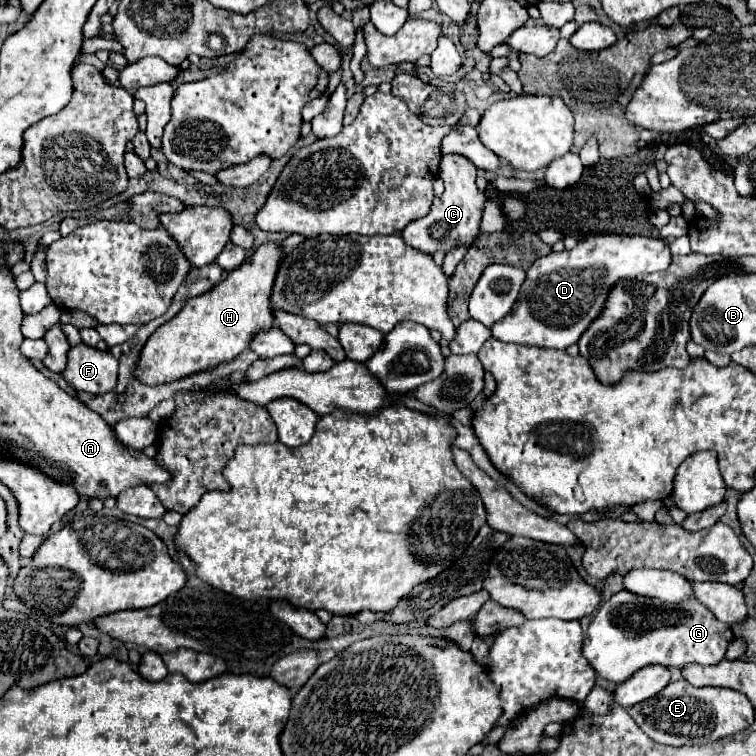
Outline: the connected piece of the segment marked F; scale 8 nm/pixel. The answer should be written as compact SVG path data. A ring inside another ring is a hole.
M77 344L67 352L67 370L63 378L77 392L105 394L117 384L117 360L109 350L95 350L87 344Z

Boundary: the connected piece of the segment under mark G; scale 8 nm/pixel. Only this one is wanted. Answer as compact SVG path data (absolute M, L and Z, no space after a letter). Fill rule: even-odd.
M627 590L613 594L593 616L581 652L589 666L607 682L623 684L643 666L663 664L717 664L723 660L727 646L733 642L729 624L719 622L713 612L697 598L683 604L665 604Z

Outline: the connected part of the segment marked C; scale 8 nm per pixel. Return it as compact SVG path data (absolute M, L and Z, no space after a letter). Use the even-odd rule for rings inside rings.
M459 154L443 156L439 166L439 178L445 182L445 192L433 200L431 212L425 218L407 224L407 228L401 232L405 244L429 256L433 256L435 252L449 252L455 246L473 244L481 232L481 216L487 202L485 192L481 192L475 184L475 174L477 174L475 164L471 164L465 156Z

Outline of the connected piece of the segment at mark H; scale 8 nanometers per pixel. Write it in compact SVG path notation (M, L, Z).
M267 242L259 246L239 268L231 270L227 278L211 288L211 292L187 300L175 318L159 326L149 336L147 344L143 346L143 354L139 356L139 368L135 368L139 380L143 380L147 386L157 386L191 376L207 366L233 360L249 346L257 332L271 330L273 314L269 294L273 290L281 256L283 252L279 244Z

